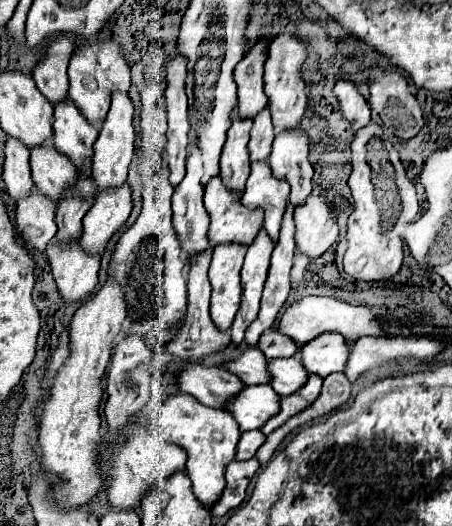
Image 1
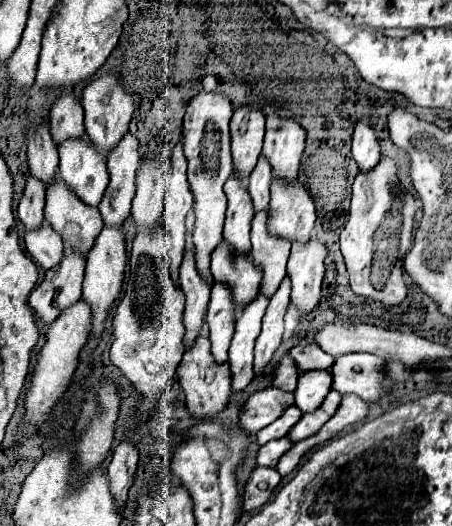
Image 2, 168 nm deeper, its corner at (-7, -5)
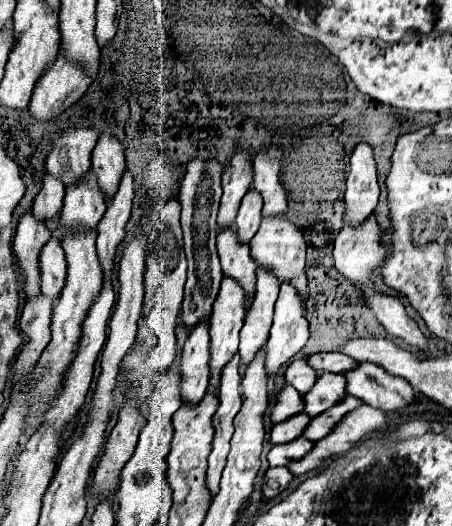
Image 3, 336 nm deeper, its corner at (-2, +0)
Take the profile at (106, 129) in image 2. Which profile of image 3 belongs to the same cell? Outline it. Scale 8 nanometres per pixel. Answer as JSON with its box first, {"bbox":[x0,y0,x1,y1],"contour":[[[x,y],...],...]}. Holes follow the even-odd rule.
{"bbox":[91,134,125,198],"contour":[[[99,134],[91,154],[91,170],[97,176],[97,184],[105,192],[105,198],[113,198],[125,170],[125,148],[115,136]]]}

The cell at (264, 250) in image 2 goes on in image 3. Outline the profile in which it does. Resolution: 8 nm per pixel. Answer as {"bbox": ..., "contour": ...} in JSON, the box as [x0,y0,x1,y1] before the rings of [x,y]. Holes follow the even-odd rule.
{"bbox":[239,266,279,374],"contour":[[[259,266],[255,276],[257,276],[255,294],[251,298],[251,306],[247,310],[245,324],[241,328],[241,344],[239,344],[241,374],[245,372],[247,364],[253,360],[259,346],[263,346],[269,338],[273,308],[279,294],[279,280],[275,278],[275,274],[271,274],[271,270],[267,270],[265,266]]]}

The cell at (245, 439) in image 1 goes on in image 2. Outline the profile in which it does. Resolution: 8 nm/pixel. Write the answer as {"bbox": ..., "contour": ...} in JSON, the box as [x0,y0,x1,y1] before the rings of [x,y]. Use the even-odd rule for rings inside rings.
{"bbox":[256,439,294,467],"contour":[[[276,439],[276,441],[272,441],[272,443],[262,445],[260,451],[258,451],[258,457],[256,457],[258,465],[276,467],[278,461],[280,461],[280,457],[284,455],[284,451],[288,451],[292,445],[294,445],[292,439]]]}

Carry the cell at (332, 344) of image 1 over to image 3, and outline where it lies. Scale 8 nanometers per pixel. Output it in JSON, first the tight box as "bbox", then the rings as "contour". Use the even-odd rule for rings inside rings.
{"bbox":[345,362,415,412],"contour":[[[361,362],[355,370],[351,370],[351,374],[345,374],[345,378],[347,394],[383,412],[401,410],[415,398],[407,380],[395,378],[393,374],[387,374],[383,366],[375,366],[371,362]]]}

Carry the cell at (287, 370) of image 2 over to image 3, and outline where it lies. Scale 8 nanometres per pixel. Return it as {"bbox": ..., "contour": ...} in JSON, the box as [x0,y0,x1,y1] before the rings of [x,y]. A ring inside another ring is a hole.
{"bbox":[285,358,317,394],"contour":[[[295,358],[285,370],[285,382],[295,386],[295,390],[299,390],[301,394],[305,394],[315,384],[315,380],[317,380],[317,372],[311,370],[305,358]]]}

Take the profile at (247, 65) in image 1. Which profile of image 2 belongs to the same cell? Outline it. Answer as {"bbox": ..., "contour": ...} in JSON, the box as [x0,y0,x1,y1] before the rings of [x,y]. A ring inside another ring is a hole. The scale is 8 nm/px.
{"bbox":[230,107,264,179],"contour":[[[240,107],[230,119],[230,143],[232,143],[232,163],[234,175],[238,179],[248,179],[254,171],[264,139],[264,115],[258,109]]]}

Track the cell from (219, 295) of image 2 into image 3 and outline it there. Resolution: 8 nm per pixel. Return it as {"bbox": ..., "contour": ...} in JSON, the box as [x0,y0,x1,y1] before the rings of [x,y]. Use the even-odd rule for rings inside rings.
{"bbox":[181,320,211,402],"contour":[[[203,320],[195,324],[195,330],[191,330],[189,340],[183,346],[183,360],[181,360],[181,398],[183,402],[199,402],[209,386],[211,380],[211,338],[209,338],[209,322]]]}

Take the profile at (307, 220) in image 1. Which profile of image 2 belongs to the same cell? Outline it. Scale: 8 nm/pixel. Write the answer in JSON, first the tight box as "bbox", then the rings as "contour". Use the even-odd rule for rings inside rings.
{"bbox":[288,237,328,319],"contour":[[[316,237],[308,241],[308,247],[292,245],[288,259],[288,277],[292,281],[290,305],[296,307],[300,319],[310,315],[320,303],[326,257],[328,249]]]}

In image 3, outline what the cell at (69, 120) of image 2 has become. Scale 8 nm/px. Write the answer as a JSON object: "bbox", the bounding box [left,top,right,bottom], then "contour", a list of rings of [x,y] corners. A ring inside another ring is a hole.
{"bbox":[47,126,97,184],"contour":[[[73,126],[61,132],[53,140],[53,148],[47,154],[47,172],[59,176],[63,184],[71,184],[91,168],[91,150],[97,144],[97,130],[85,126]]]}

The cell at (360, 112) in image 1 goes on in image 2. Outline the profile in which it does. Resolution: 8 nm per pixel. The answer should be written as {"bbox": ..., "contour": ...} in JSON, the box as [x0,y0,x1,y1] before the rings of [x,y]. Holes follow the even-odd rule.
{"bbox":[352,123,380,173],"contour":[[[366,123],[356,125],[354,141],[352,141],[352,157],[362,173],[372,171],[380,161],[380,145],[378,145],[376,133]]]}

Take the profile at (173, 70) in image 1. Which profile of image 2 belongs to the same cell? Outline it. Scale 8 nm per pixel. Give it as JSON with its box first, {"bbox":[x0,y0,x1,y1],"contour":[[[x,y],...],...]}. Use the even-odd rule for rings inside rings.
{"bbox":[164,143,192,287],"contour":[[[182,143],[174,147],[174,155],[171,158],[172,167],[170,181],[166,189],[166,205],[164,205],[164,225],[166,233],[170,237],[170,251],[168,251],[168,261],[170,261],[170,279],[172,285],[180,287],[178,273],[180,273],[180,263],[184,259],[184,237],[186,237],[186,215],[192,209],[192,193],[188,191],[186,183],[186,159],[182,155]]]}

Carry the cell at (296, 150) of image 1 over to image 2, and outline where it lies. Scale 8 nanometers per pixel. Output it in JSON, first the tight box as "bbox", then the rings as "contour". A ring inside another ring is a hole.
{"bbox":[268,181,316,243],"contour":[[[272,181],[272,199],[268,205],[268,235],[308,243],[314,221],[316,221],[316,207],[302,183],[276,183]]]}

